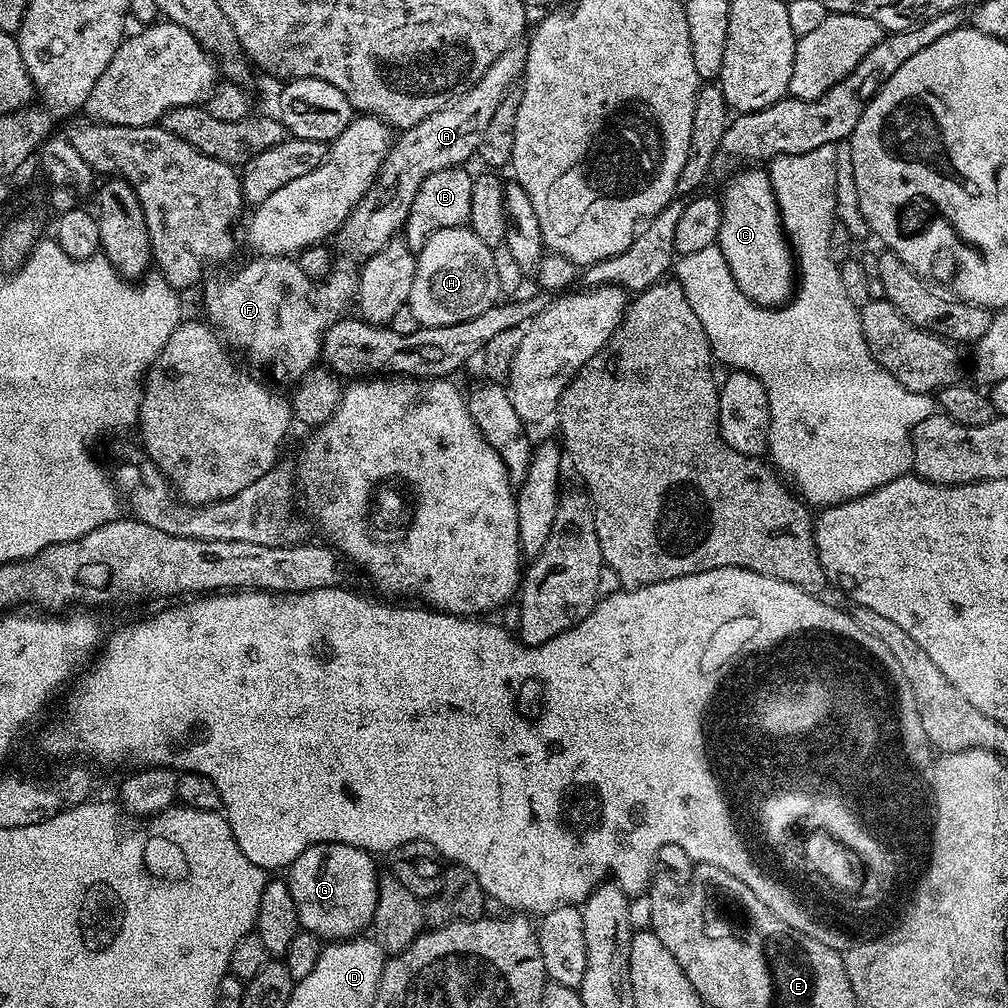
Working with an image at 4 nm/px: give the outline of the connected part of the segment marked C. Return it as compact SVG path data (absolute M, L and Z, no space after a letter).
M748 166L745 172L736 172L728 180L722 195L722 226L718 241L730 274L738 282L738 290L746 294L755 304L763 308L778 308L788 303L798 284L798 269L794 259L794 249L784 234L784 223L780 220L780 207L772 189L767 171L760 166Z

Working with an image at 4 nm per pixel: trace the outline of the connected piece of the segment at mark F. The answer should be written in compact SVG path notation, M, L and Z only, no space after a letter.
M287 256L251 259L225 280L209 279L203 285L207 323L217 329L237 353L248 352L250 359L265 360L268 364L277 359L276 372L281 382L295 386L306 370L317 367L328 327L341 319L348 307L353 307L357 273L336 266L325 279L315 281L302 274L299 263Z

